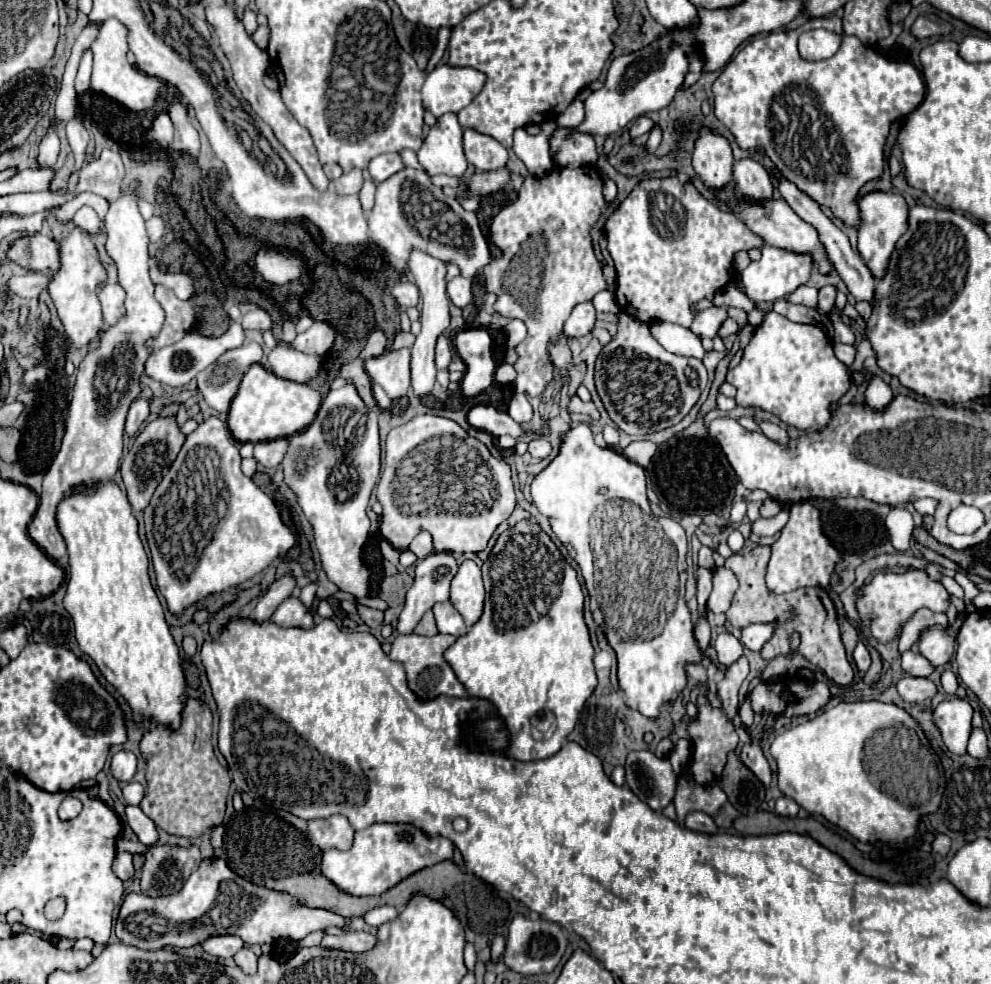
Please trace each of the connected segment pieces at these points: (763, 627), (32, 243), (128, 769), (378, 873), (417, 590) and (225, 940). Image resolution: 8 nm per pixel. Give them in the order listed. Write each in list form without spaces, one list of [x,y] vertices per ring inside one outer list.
[[[777,622],[775,624],[751,624],[747,628],[743,628],[741,634],[741,642],[749,648],[749,650],[761,650],[765,646],[765,642],[771,640],[771,636],[775,634]]]
[[[41,232],[33,236],[21,236],[9,246],[7,258],[27,270],[57,272],[59,270],[59,242]]]
[[[117,752],[111,760],[111,768],[113,768],[113,776],[121,782],[129,782],[135,774],[135,768],[137,768],[137,756],[133,752]]]
[[[371,824],[365,830],[355,834],[355,842],[349,850],[323,852],[321,870],[323,870],[323,876],[333,880],[347,894],[379,896],[379,894],[387,892],[389,888],[393,888],[395,884],[399,884],[399,880],[405,880],[407,876],[411,876],[411,872],[419,872],[419,868],[427,868],[431,864],[439,864],[443,860],[451,860],[451,858],[453,858],[453,844],[443,836],[427,838],[419,828],[415,828],[411,824]]]
[[[433,552],[415,564],[415,582],[407,592],[405,608],[399,616],[397,630],[413,632],[419,618],[435,604],[449,600],[449,584],[457,572],[457,562],[447,552]]]
[[[223,934],[223,936],[209,936],[207,940],[201,942],[203,950],[215,958],[231,958],[235,956],[245,944],[243,940],[239,940],[239,936],[231,936],[231,934]]]

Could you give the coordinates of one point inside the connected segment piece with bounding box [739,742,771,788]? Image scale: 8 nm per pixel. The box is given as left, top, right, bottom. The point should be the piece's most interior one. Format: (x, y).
(752, 756)

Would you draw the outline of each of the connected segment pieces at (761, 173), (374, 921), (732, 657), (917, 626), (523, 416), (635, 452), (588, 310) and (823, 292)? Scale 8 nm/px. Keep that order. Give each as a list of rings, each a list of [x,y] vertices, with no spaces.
[[[741,158],[733,162],[733,182],[735,192],[741,196],[761,200],[771,198],[773,194],[773,184],[767,170],[753,158]]]
[[[379,906],[379,908],[369,910],[363,918],[365,918],[365,922],[367,922],[369,926],[379,928],[379,924],[385,924],[385,922],[395,920],[395,916],[399,916],[399,912],[397,912],[393,906]]]
[[[729,632],[719,634],[713,646],[715,646],[718,661],[723,666],[727,666],[727,668],[741,656],[741,642],[733,634],[729,634]]]
[[[921,608],[913,614],[913,618],[905,624],[905,628],[901,630],[901,636],[899,636],[899,652],[907,652],[911,650],[911,646],[915,642],[919,642],[919,636],[934,625],[941,625],[946,628],[948,623],[948,618],[946,614],[935,614],[927,608]]]
[[[515,396],[515,398],[511,398],[507,412],[509,412],[509,416],[511,416],[515,422],[519,422],[519,424],[527,424],[527,422],[531,422],[531,418],[533,418],[533,406],[531,406],[531,402],[529,402],[525,396]]]
[[[639,440],[639,442],[631,442],[625,450],[623,450],[623,454],[629,458],[629,460],[633,460],[633,462],[637,462],[639,466],[647,466],[649,464],[649,460],[651,460],[651,456],[655,454],[655,444],[653,442],[647,442],[647,440]]]
[[[583,302],[567,318],[563,334],[567,334],[567,338],[571,340],[581,340],[593,330],[593,324],[595,324],[595,308],[591,302]]]
[[[823,286],[819,290],[819,300],[817,300],[817,312],[821,316],[829,316],[833,306],[835,306],[835,296],[837,296],[837,290],[835,286]]]

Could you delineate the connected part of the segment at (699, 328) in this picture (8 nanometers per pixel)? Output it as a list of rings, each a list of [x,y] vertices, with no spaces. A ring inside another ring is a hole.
[[[711,306],[707,310],[703,310],[701,314],[697,312],[691,324],[691,330],[697,336],[707,336],[707,338],[715,338],[717,336],[717,328],[723,324],[723,320],[727,318],[727,310],[719,308],[719,306]]]

